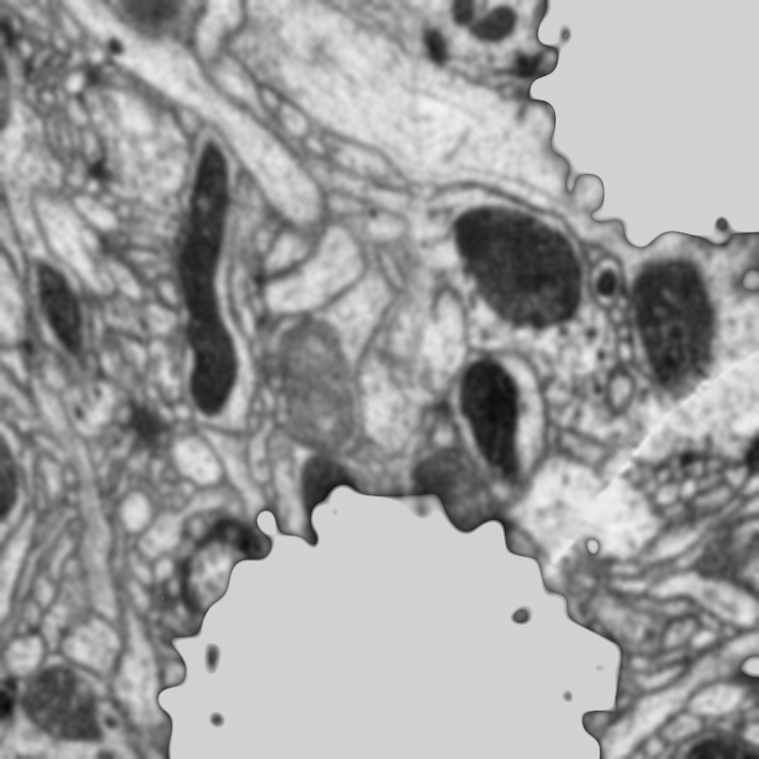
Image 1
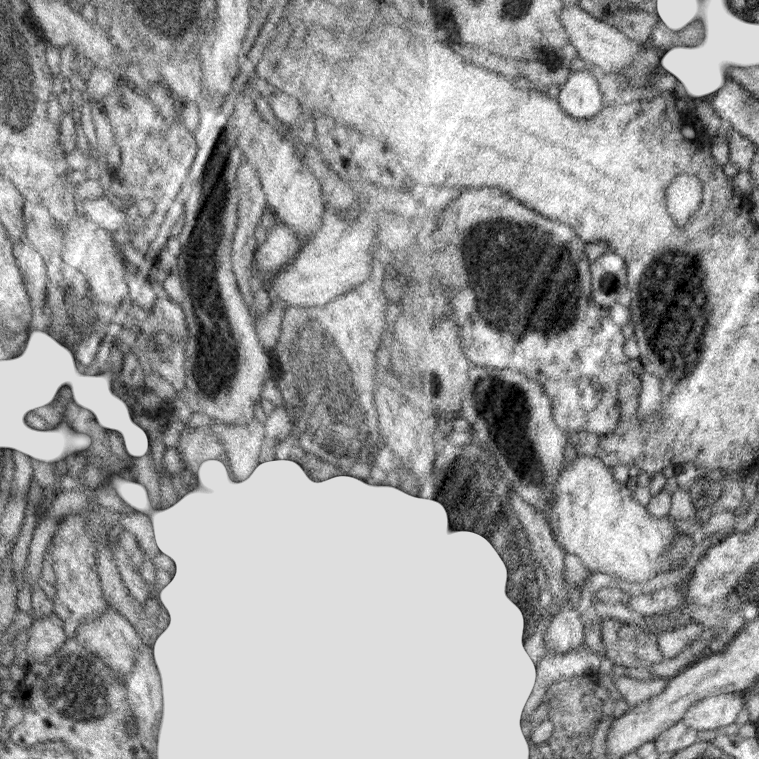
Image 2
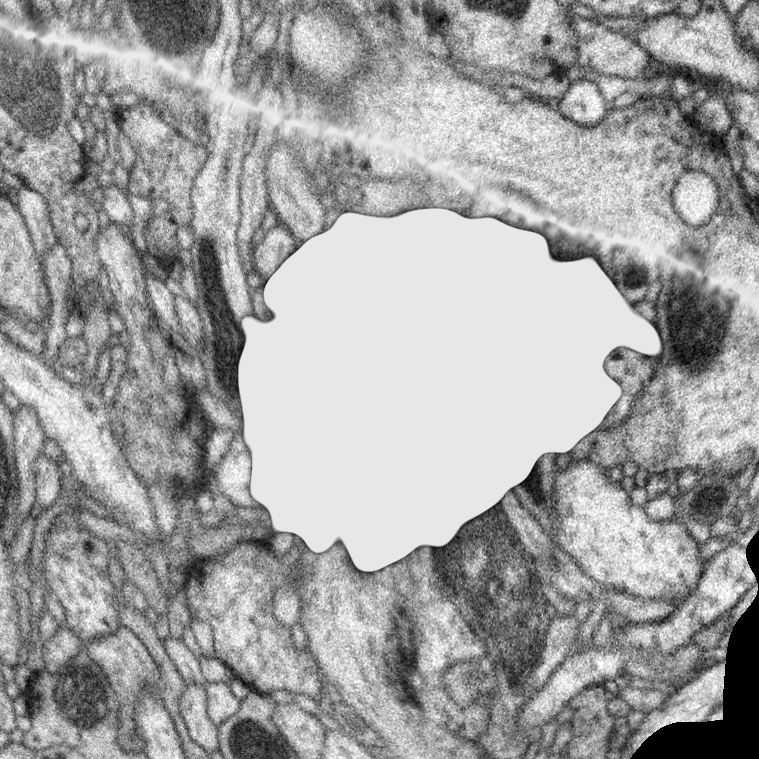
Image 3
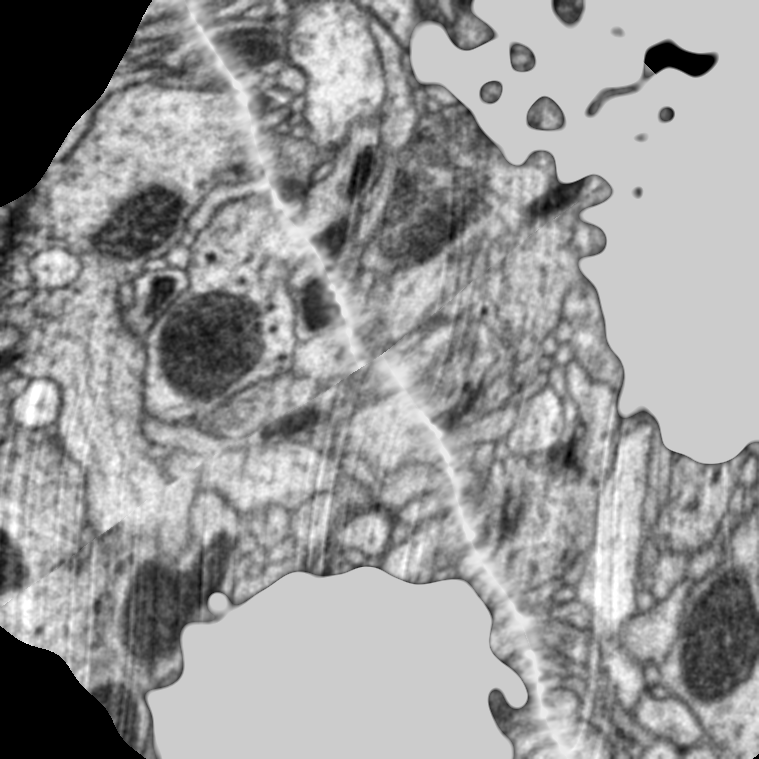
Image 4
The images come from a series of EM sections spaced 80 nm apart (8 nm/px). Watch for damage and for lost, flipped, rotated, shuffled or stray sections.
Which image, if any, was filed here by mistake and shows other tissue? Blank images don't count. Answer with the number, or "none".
none

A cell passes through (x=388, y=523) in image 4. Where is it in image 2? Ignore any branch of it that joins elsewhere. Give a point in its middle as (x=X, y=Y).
(x=280, y=247)

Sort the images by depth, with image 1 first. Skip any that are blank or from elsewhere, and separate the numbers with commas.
1, 2, 3, 4

